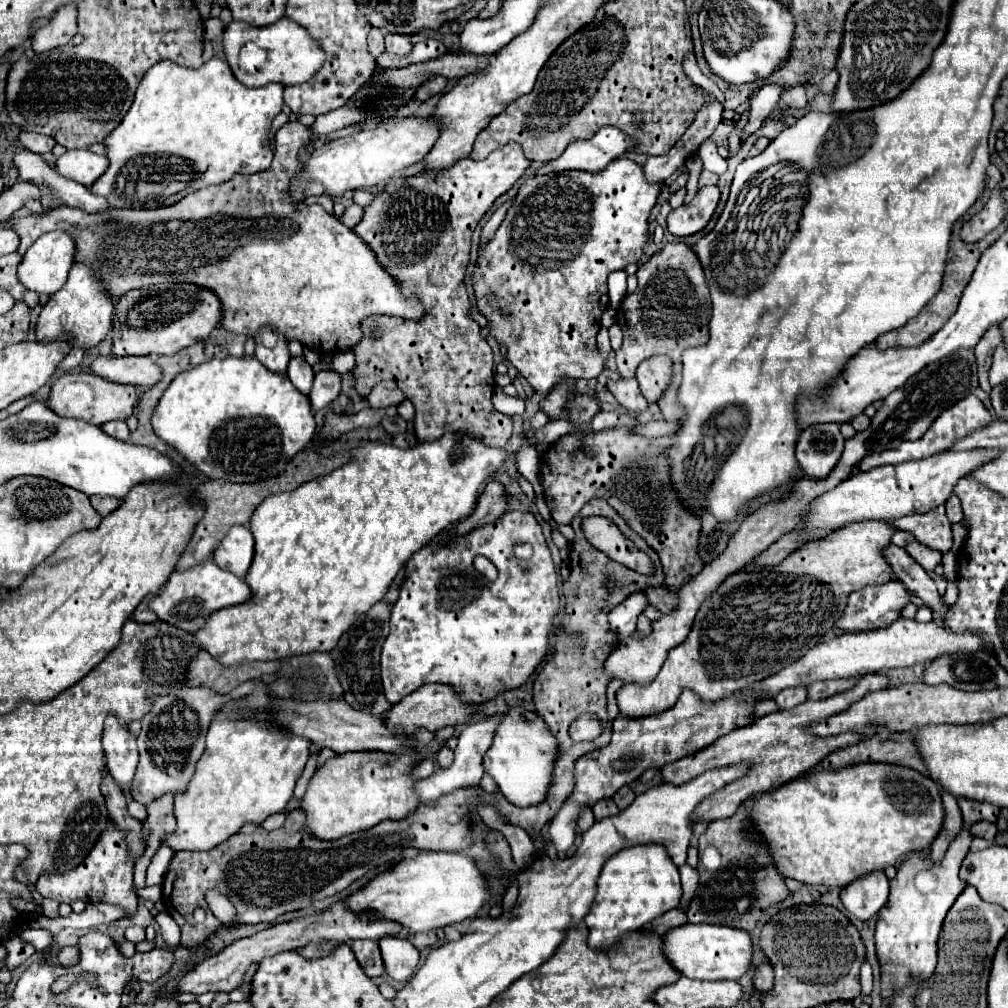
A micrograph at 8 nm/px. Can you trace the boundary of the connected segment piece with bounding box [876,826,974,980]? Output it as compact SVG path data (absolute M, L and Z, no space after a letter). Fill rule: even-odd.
M964 826L960 836L952 840L942 862L934 864L928 854L908 856L896 872L896 878L890 880L890 898L878 914L876 922L876 952L880 962L892 962L896 966L906 966L914 978L928 978L936 968L936 940L942 930L942 922L954 900L966 888L966 882L960 880L958 870L968 854L972 842L970 830Z

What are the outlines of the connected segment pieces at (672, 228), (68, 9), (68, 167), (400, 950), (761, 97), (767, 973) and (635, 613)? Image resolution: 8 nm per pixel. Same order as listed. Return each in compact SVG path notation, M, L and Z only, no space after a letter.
M702 186L694 200L668 214L668 232L674 236L692 236L706 228L720 200L718 186Z
M74 4L62 6L46 26L38 28L32 36L32 50L34 52L48 52L58 46L70 44L72 38L78 34L74 10L76 10Z
M68 150L56 160L56 170L68 180L76 180L82 186L92 186L108 168L108 158L90 150Z
M388 936L388 938L382 938L378 944L382 950L386 974L392 980L404 982L416 972L420 962L420 952L412 946L410 940Z
M768 84L768 86L762 86L758 90L758 94L750 100L750 118L748 118L748 124L744 126L742 144L762 126L764 118L768 118L774 112L780 94L782 94L782 88L780 86Z
M760 964L760 966L754 970L752 982L754 982L754 988L756 988L756 990L768 992L768 990L772 988L772 980L774 980L774 974L772 974L770 964Z
M636 592L626 602L622 602L618 608L614 608L610 612L610 624L612 624L612 630L616 632L618 640L626 640L628 636L634 634L636 620L644 612L646 606L648 606L646 594L644 592Z

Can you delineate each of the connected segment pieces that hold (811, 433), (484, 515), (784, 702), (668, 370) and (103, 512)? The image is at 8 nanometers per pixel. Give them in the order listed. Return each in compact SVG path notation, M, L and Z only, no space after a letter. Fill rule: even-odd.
M812 424L800 432L796 442L796 460L810 478L826 478L844 450L844 438L838 424Z
M490 480L484 494L480 496L476 510L458 524L458 528L454 530L452 536L456 534L466 534L476 526L494 522L496 518L500 518L506 512L506 496L504 496L504 486L496 480Z
M808 686L788 688L788 690L782 690L780 694L776 694L776 702L782 710L784 708L794 708L794 706L798 706L806 700L806 694L808 694Z
M656 356L648 358L638 366L636 380L640 384L640 390L648 404L658 402L660 394L668 388L668 382L672 382L672 360L668 356Z
M92 496L90 502L92 502L92 506L96 508L96 512L98 512L100 516L108 516L108 514L114 512L114 510L118 508L118 504L120 504L120 502L116 502L114 498L100 498L100 496Z

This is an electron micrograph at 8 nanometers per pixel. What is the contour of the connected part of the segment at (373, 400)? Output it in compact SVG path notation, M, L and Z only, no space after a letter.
M380 382L366 400L370 402L372 408L388 408L398 406L404 398L406 398L404 392L394 382Z

